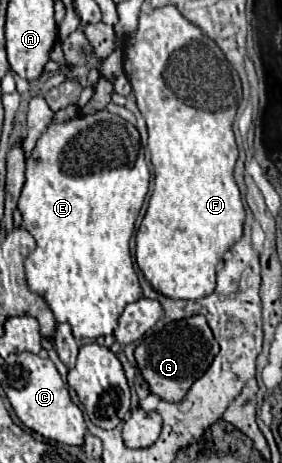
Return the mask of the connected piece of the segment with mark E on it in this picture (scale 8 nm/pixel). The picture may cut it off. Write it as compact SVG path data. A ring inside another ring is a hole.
M99 111L93 115L81 115L75 119L69 119L65 123L53 123L37 141L31 159L27 161L27 171L25 171L25 185L19 197L19 211L23 215L23 227L35 237L37 247L33 253L29 253L29 257L25 259L25 273L27 273L27 283L29 289L33 293L39 293L41 297L45 297L45 301L49 303L51 311L55 313L55 319L59 323L69 323L73 329L75 339L97 339L97 337L105 337L105 335L113 335L113 331L117 329L117 319L121 317L121 311L125 309L127 303L137 301L141 297L141 285L139 285L139 277L135 273L133 267L133 259L131 259L131 251L129 251L129 241L131 235L135 231L135 221L139 217L139 211L143 207L145 195L149 191L149 169L147 163L143 159L143 163L139 163L139 155L141 155L141 139L139 139L139 131L127 123L125 119L121 119L119 115L111 115L109 111Z

